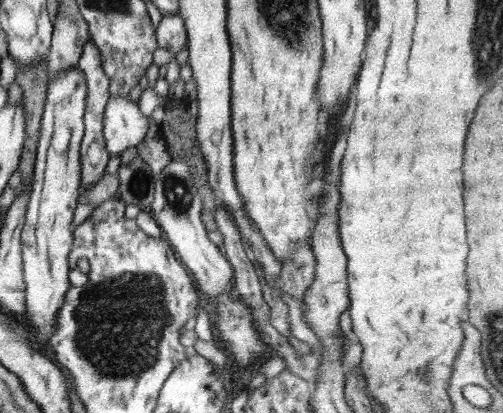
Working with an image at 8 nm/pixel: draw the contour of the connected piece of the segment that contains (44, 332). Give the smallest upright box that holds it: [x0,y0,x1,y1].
[21,67,88,348]

